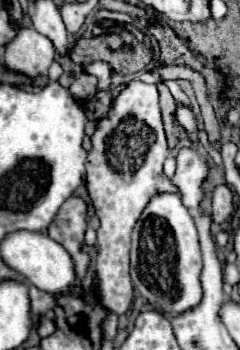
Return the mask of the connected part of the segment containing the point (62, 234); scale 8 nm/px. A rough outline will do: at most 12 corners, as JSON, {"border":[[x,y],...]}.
{"border":[[73,195],[51,223],[49,237],[73,257],[79,283],[89,265],[81,251],[87,203]]}

